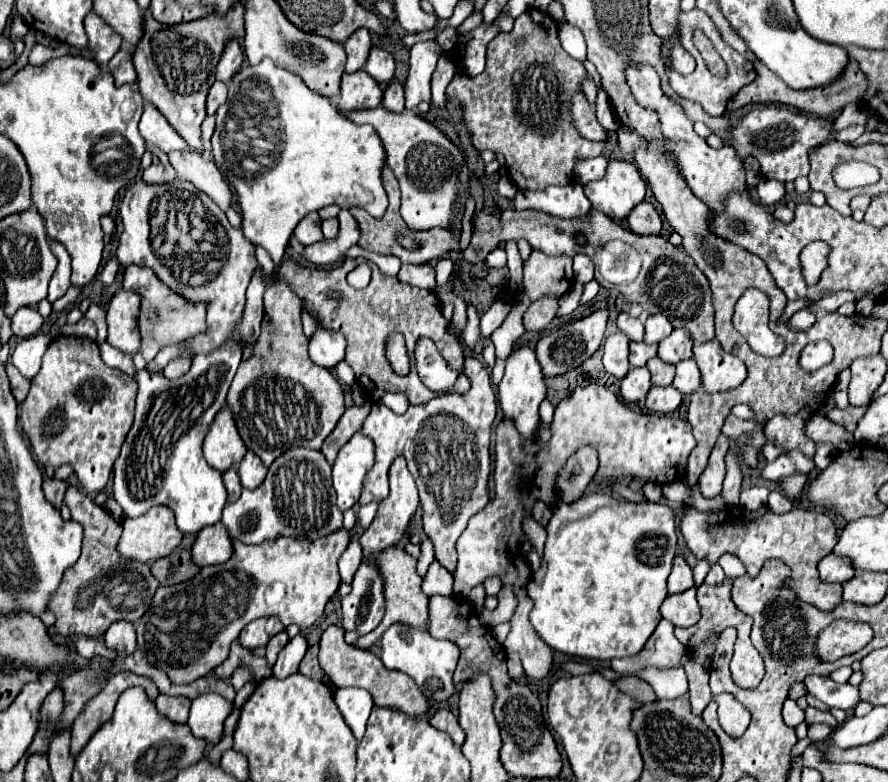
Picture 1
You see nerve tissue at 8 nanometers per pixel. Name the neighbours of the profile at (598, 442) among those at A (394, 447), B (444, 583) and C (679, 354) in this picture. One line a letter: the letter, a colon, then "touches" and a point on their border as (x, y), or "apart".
A: touches (463, 532)
B: touches (452, 585)
C: apart

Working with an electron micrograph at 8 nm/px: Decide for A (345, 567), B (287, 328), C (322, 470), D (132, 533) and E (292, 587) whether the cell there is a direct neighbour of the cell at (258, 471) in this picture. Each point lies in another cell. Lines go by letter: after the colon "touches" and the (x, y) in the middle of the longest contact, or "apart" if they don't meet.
A: apart
B: touches (258, 456)
C: touches (260, 483)
D: apart
E: apart

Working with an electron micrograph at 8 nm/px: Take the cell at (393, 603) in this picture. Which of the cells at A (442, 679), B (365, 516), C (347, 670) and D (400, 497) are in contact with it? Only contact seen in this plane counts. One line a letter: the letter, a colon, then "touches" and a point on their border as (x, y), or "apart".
A: touches (401, 623)
B: apart
C: touches (360, 649)
D: touches (380, 551)

